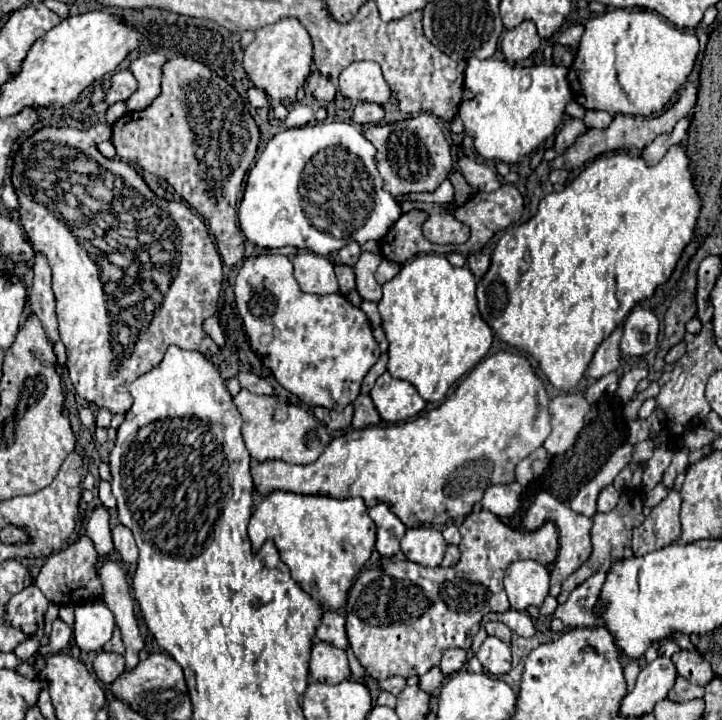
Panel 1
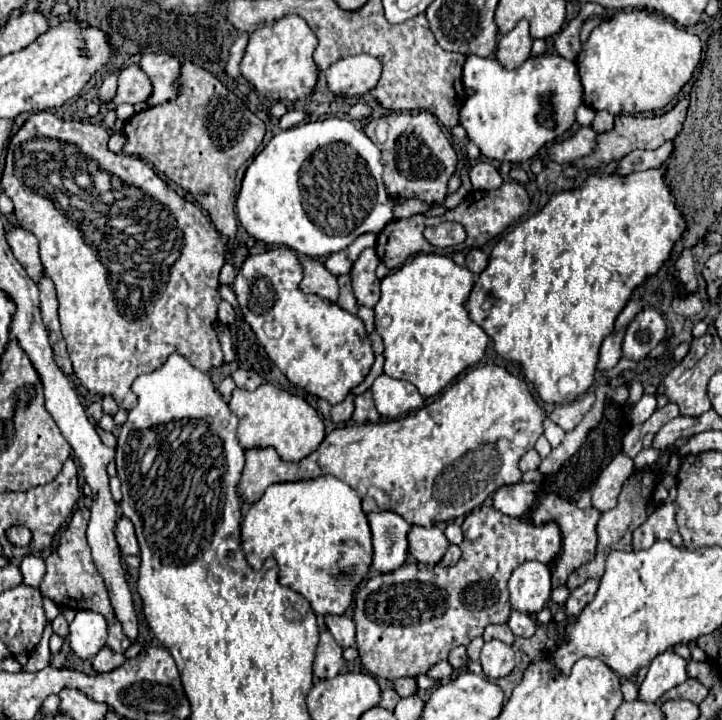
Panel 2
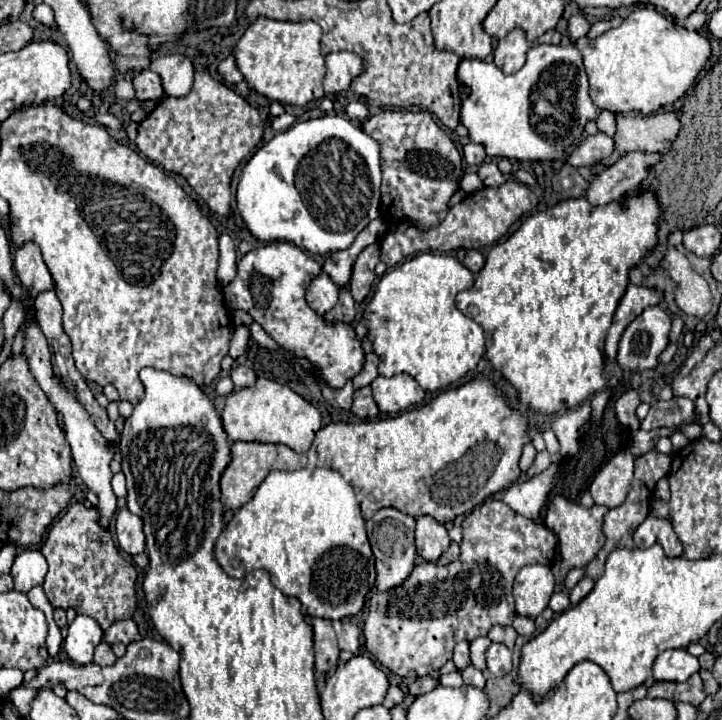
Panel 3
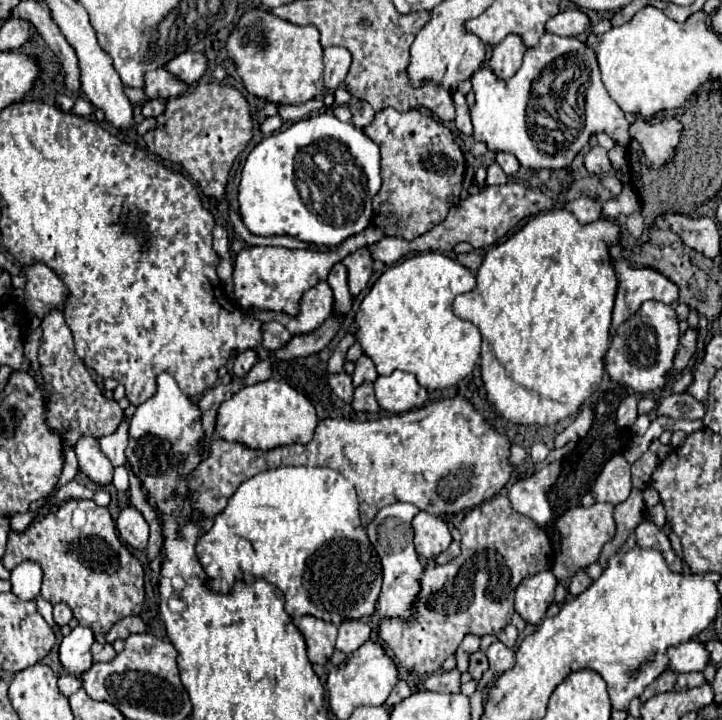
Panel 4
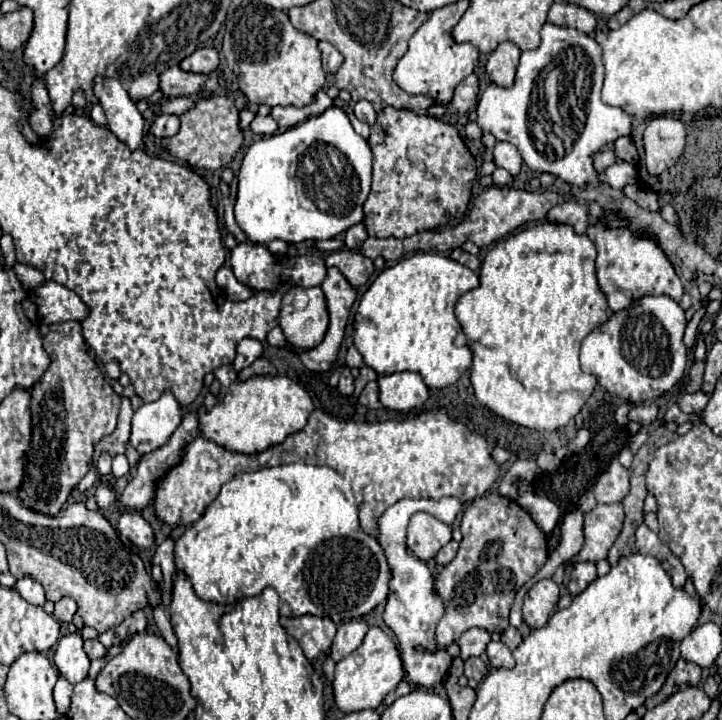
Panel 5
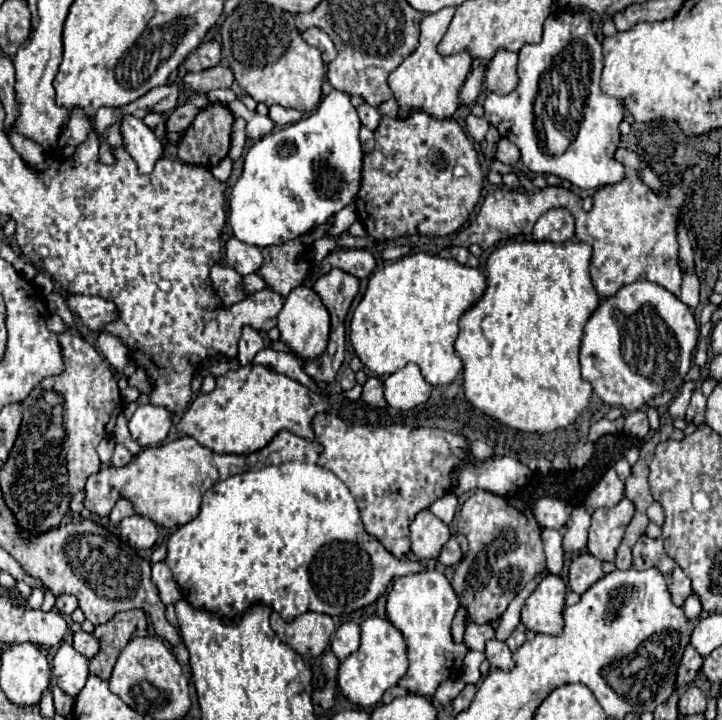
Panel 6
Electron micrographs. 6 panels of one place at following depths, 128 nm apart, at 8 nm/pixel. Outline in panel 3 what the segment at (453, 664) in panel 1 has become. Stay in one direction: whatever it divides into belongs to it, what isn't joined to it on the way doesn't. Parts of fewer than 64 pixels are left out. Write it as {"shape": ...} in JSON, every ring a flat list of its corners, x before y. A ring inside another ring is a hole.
{"shape":[[462,640,462,642,458,642,456,648,454,648,454,658,452,658,452,660,454,660,454,664,456,664,458,670,464,670,466,666,470,666,470,654,468,654,470,650,468,650,468,646,470,646,470,644,468,644,466,640]]}

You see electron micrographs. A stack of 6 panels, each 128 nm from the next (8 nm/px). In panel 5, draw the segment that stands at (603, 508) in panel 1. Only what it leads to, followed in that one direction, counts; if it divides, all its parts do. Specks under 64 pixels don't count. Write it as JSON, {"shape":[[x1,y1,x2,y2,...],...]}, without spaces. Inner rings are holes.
{"shape":[[612,460,608,470,598,478,594,486,594,496,598,504,614,504,614,502,622,502,628,490,630,490,628,470,618,460]]}

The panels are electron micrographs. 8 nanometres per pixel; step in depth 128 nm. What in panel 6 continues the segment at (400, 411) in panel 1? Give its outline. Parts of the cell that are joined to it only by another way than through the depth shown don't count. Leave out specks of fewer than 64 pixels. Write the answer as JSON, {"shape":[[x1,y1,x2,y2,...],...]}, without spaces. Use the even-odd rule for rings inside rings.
{"shape":[[406,364,384,380,384,398,392,408,410,410,430,398,432,386,422,378,416,364]]}

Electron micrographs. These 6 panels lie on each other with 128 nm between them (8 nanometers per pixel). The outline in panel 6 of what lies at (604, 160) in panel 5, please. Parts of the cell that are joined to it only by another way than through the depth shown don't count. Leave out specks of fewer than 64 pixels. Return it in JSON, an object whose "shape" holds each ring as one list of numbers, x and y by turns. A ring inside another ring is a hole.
{"shape":[[618,148,616,150,616,160,624,164,624,170,626,170,624,180,598,188,596,194,594,194,594,206,592,206,592,210,588,214,586,212,578,212,578,216,576,216,576,236,574,238,578,242,584,242,584,244,592,246,590,278,592,278,594,290,604,300,604,298,614,296,626,284,650,278,652,282,658,282,660,286,664,286,666,290,670,290,674,296,678,296,680,294,682,276,680,276,676,224,680,220,680,208,684,204,684,190,680,186,682,176,678,172,666,172,666,174,662,174,660,182,662,182,664,188,660,192,654,192,640,178,642,170,648,166,648,162,642,156,630,152,628,148]]}

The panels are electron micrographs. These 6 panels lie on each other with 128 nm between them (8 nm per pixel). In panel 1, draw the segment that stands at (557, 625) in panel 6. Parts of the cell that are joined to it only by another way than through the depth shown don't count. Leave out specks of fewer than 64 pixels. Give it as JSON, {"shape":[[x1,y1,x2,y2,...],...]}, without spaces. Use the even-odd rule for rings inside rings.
{"shape":[[518,560,510,564,504,576,504,590,514,610,542,606,548,596,548,570,534,560]]}

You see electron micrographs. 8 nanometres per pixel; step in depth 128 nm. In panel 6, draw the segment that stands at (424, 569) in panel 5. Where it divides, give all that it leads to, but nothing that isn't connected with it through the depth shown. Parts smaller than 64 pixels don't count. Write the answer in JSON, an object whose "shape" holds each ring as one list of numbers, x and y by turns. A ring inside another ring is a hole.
{"shape":[[446,492,440,500,436,500,436,502,430,506,430,512,434,512,434,516,438,516,442,522,450,524,452,518,454,518,456,506,458,506,458,498,456,498,452,492],[426,570,412,576,402,576,394,582,392,592,388,594,386,612,388,620,404,634,408,644,410,668,398,682,408,692,420,696,434,696,440,682,460,674,462,660,468,654,464,642,456,644,450,634,454,614,460,608,460,598,456,596,448,578,436,570]]}

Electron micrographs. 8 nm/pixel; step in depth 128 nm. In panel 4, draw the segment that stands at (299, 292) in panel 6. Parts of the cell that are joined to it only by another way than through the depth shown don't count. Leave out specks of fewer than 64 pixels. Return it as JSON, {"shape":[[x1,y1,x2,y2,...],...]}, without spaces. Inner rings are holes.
{"shape":[[318,282,314,288,304,292,300,300,300,312,296,316,272,311,255,311,254,316,262,322,278,320,282,326,286,326,286,330,292,336,296,336,296,334,310,334,320,324,324,324,332,316,332,306,334,296,330,286,326,282]]}

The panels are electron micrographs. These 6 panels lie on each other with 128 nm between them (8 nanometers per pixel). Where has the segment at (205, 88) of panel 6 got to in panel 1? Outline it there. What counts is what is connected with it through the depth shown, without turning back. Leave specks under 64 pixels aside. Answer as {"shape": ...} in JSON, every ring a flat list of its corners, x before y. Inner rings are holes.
{"shape":[[130,70,116,72,112,76,112,86,106,92,106,100,104,102,108,106,112,106,112,104,116,104,120,100,128,100,136,92,136,88,138,88,138,84,136,84,136,78,134,78,134,74]]}

